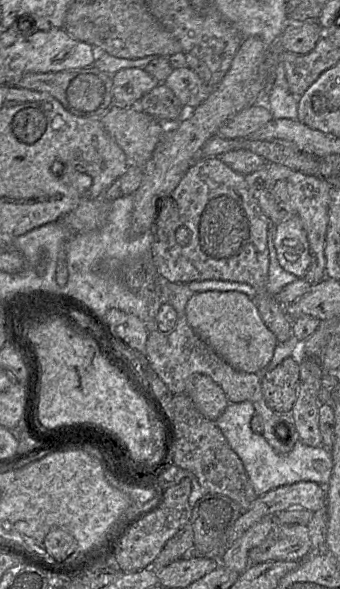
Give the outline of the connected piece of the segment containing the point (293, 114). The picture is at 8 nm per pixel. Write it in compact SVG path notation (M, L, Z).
M278 64L275 72L275 81L268 95L268 110L274 119L297 120L298 98L294 96L286 79L284 65Z

